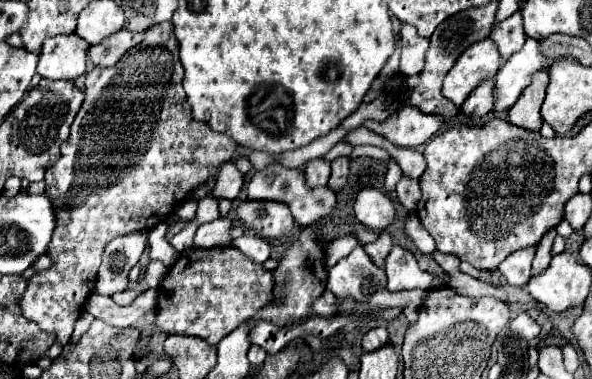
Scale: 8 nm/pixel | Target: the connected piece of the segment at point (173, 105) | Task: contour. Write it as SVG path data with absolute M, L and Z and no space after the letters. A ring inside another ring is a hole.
M156 23L144 31L140 45L128 49L114 67L94 67L86 73L86 99L70 127L70 135L60 149L60 159L46 169L46 195L56 213L56 229L48 245L52 267L28 279L18 299L22 315L42 331L56 337L58 345L68 345L76 321L84 313L86 301L94 291L96 273L104 247L116 237L130 231L148 231L166 221L192 193L194 187L210 177L210 171L226 163L236 151L236 143L214 133L206 123L194 121L182 89L182 65L172 37L172 23Z

